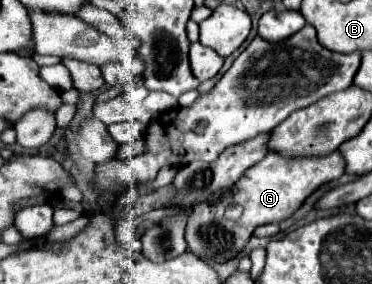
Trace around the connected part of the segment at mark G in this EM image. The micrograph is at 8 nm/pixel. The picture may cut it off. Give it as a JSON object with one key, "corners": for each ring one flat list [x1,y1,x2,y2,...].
{"corners":[[339,150,323,158,285,158,277,152,269,152,257,166,251,166,235,184,235,190,219,202,195,206,195,214,189,218,185,240,189,248,201,258,213,262,225,262,237,256,249,242,253,230,261,224,281,222,289,218,305,198,321,184,337,180,345,172,345,160]]}

